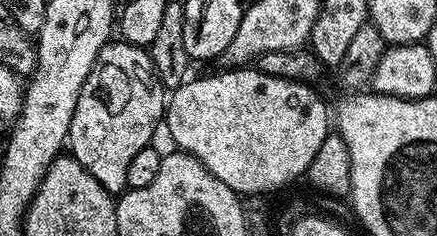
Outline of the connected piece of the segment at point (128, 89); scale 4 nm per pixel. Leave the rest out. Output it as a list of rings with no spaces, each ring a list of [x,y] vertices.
[[[108,41],[81,89],[81,97],[77,97],[70,154],[104,189],[122,193],[128,190],[129,161],[133,161],[137,149],[145,149],[154,140],[151,138],[158,127],[160,130],[164,115],[165,88],[155,74],[150,54],[124,41]]]

